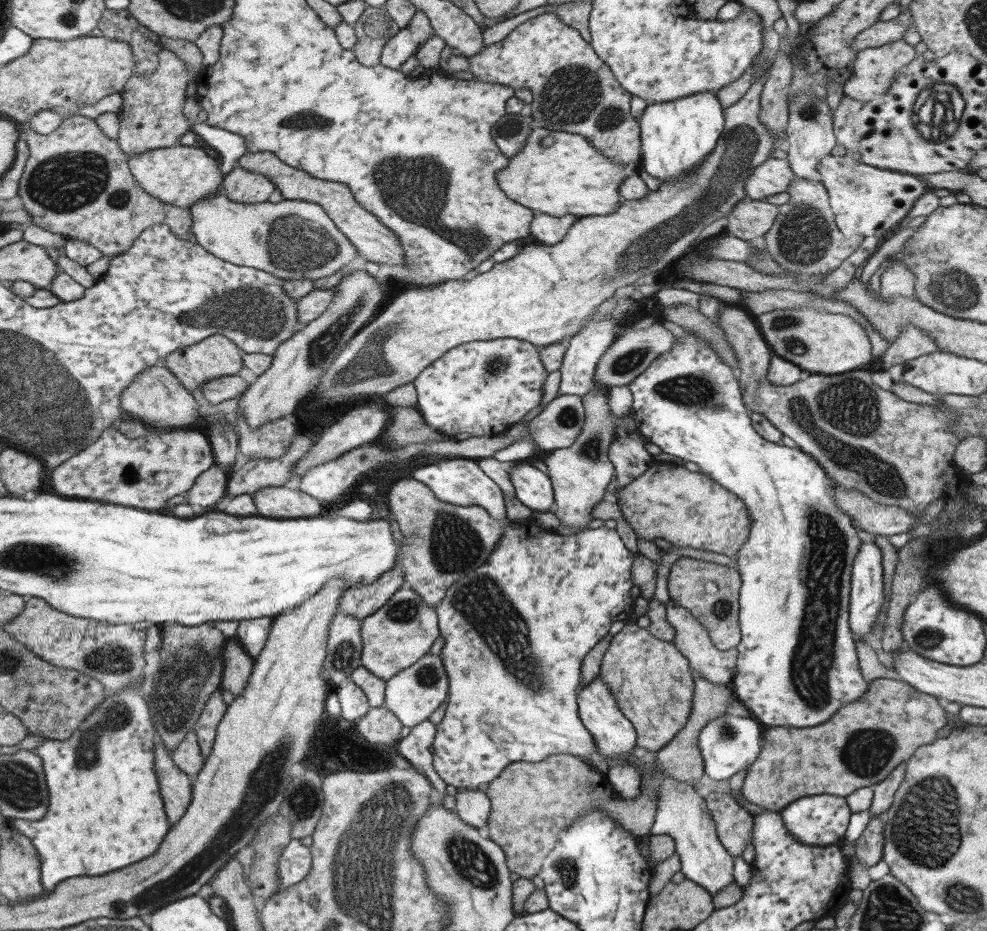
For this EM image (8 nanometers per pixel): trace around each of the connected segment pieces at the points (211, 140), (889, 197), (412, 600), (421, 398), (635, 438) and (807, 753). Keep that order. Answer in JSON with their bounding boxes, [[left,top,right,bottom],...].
[[191,122,247,178],[816,154,926,236],[360,586,440,681],[410,338,547,441],[607,434,652,492],[741,678,946,812]]

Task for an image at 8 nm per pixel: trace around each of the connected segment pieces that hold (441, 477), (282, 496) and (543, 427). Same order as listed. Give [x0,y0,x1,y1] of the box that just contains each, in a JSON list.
[[411,458,506,520],[251,485,321,518],[526,394,584,451]]

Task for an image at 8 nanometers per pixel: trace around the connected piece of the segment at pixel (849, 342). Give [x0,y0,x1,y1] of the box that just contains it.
[756,308,873,375]

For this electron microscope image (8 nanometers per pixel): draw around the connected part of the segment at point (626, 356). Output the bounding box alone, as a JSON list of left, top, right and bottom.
[593,321,676,386]

